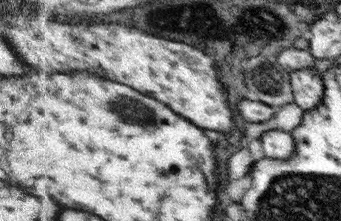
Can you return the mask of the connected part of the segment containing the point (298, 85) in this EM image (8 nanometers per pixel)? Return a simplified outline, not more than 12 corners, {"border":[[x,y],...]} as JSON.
{"border":[[314,68],[291,72],[296,105],[320,107],[323,74]]}

